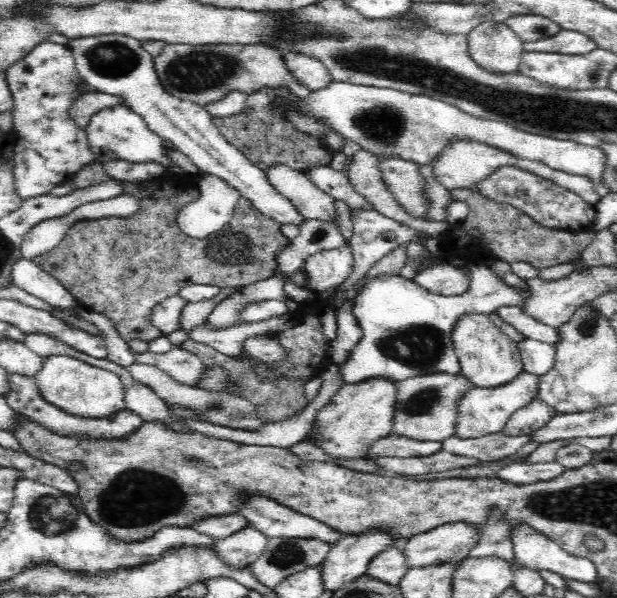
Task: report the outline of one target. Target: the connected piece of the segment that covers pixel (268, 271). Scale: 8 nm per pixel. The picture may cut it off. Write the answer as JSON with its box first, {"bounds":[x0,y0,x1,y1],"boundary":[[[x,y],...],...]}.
{"bounds":[33,170,291,342],"boundary":[[[176,170],[162,178],[142,183],[123,182],[124,194],[140,199],[140,208],[132,216],[80,220],[67,230],[60,245],[33,261],[53,278],[58,279],[72,293],[78,304],[109,318],[124,340],[138,338],[149,342],[160,338],[164,333],[154,327],[150,318],[152,310],[162,300],[178,295],[184,286],[191,284],[213,284],[222,288],[245,287],[266,280],[276,274],[276,256],[280,254],[280,250],[290,246],[291,242],[284,237],[282,224],[256,210],[256,207],[242,196],[236,204],[232,218],[222,230],[204,239],[187,236],[177,225],[177,216],[186,204],[199,197],[198,182],[198,175]]]}

